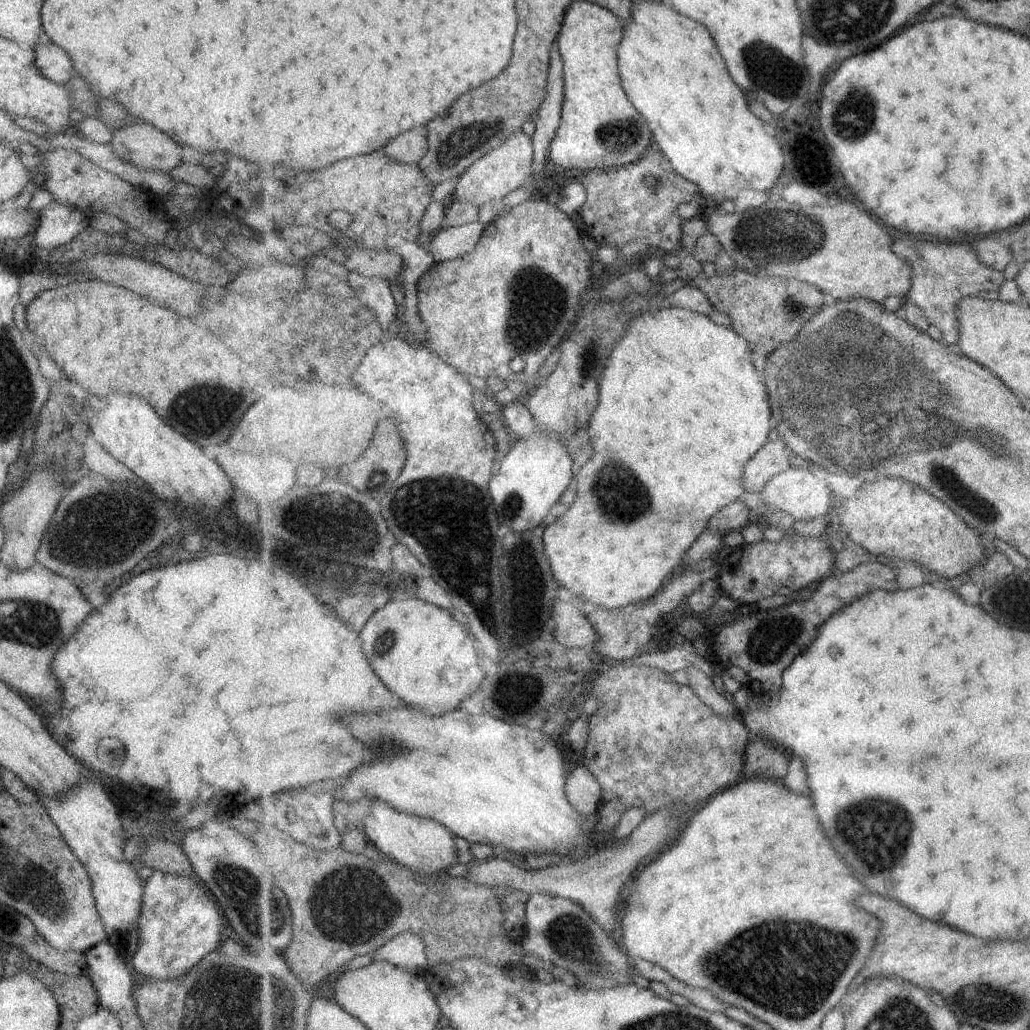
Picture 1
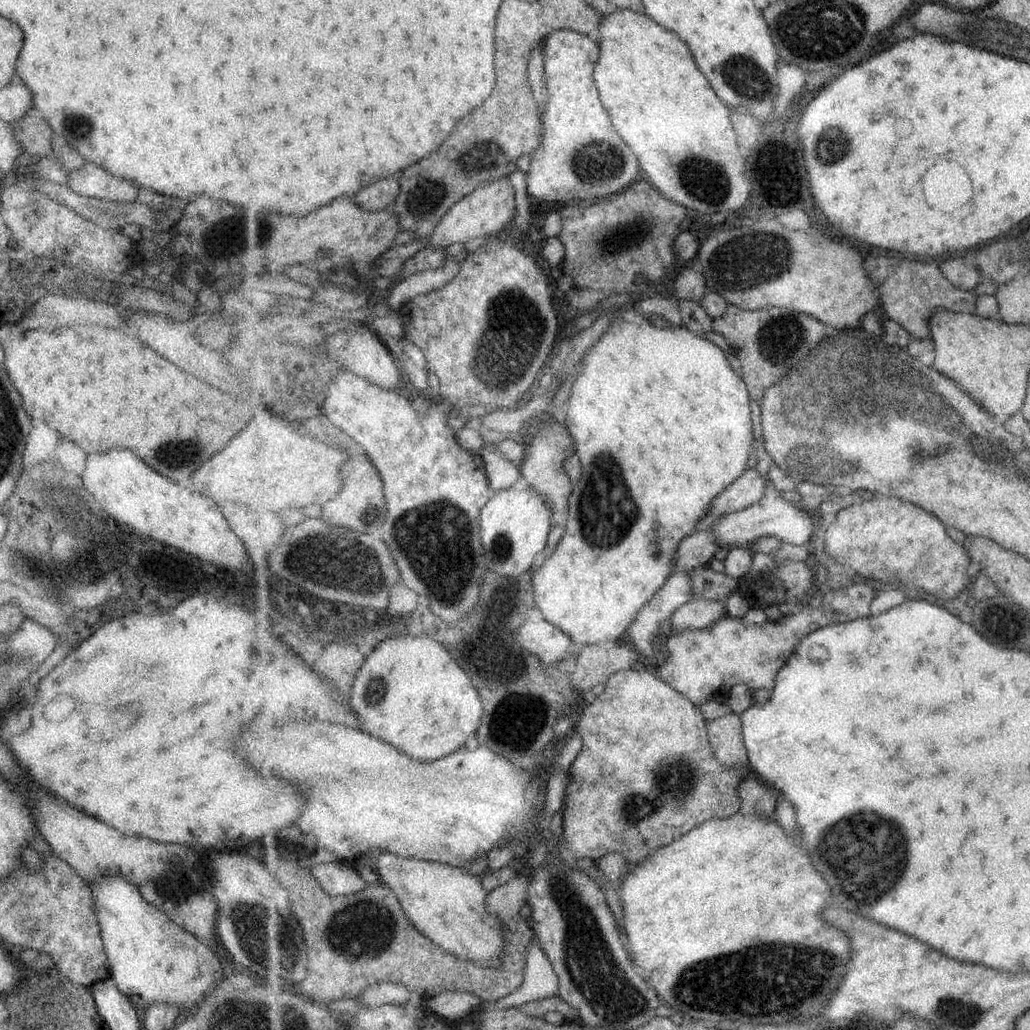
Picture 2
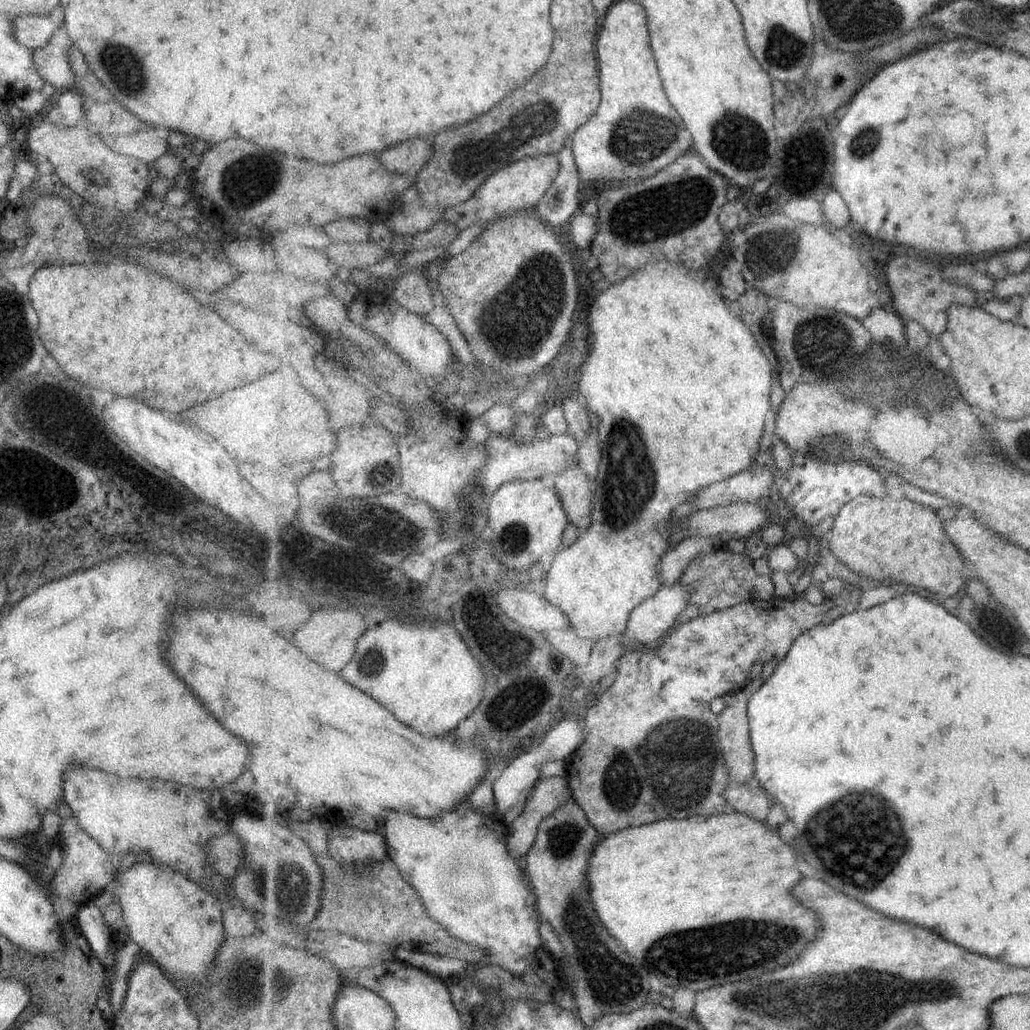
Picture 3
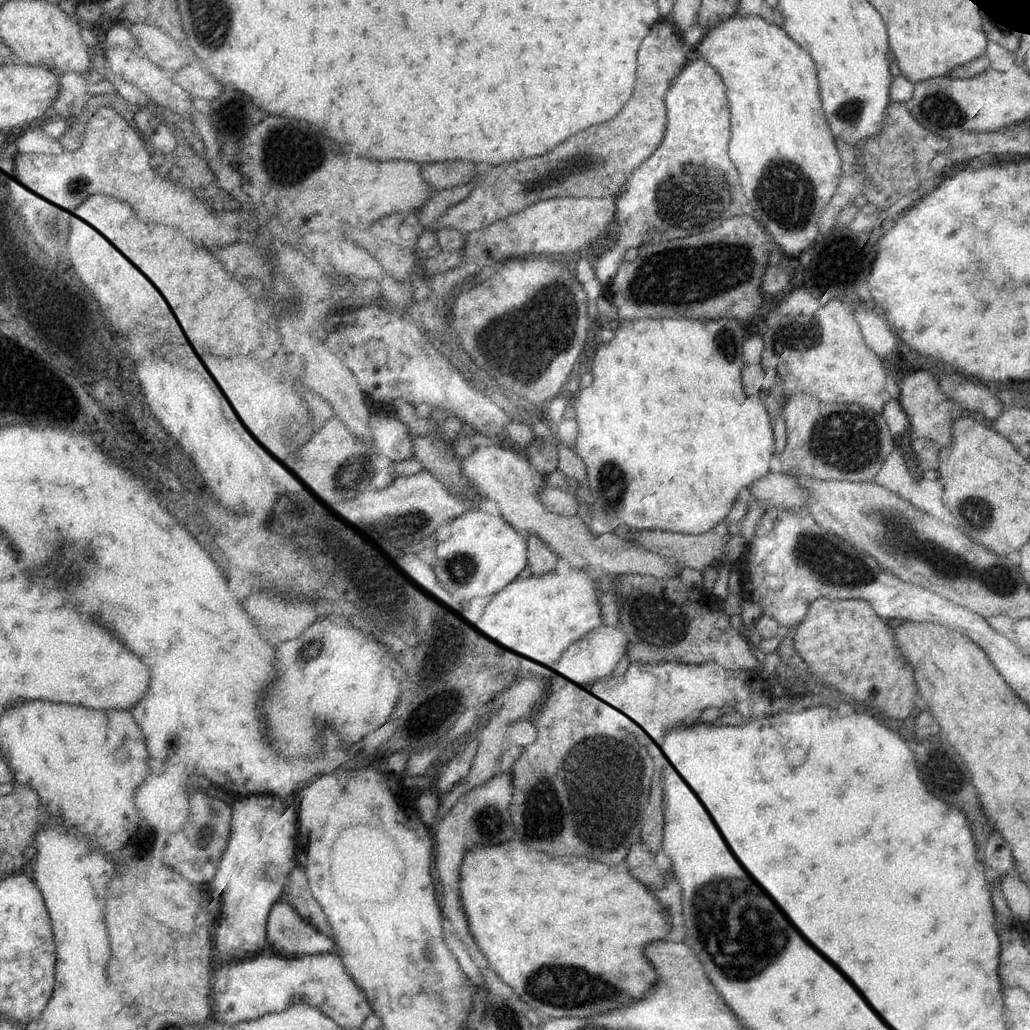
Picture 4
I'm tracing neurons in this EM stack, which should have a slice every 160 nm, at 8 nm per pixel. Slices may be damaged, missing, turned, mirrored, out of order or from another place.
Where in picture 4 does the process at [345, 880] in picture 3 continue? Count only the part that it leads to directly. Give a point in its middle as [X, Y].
[298, 895]

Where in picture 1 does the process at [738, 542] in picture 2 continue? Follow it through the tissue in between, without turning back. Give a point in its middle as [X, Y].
[797, 492]

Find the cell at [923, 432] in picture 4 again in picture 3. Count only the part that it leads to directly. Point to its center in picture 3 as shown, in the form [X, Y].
[920, 294]

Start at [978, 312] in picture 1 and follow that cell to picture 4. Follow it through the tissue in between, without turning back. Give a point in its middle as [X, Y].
[1001, 500]

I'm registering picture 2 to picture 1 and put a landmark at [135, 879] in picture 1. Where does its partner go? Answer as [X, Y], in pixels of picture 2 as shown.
[141, 915]

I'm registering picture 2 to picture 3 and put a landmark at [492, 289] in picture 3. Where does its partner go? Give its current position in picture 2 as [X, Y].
[457, 331]

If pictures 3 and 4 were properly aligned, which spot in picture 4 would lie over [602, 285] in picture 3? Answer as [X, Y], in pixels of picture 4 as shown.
[627, 329]

